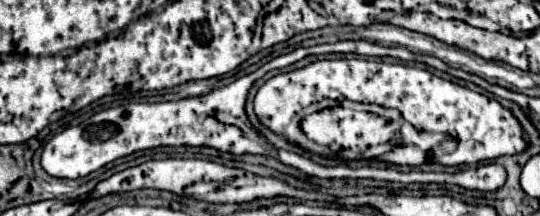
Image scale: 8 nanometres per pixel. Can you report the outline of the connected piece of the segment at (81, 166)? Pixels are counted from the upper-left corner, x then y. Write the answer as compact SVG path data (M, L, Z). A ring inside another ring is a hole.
M345 40L338 41L336 44L315 45L312 48L296 48L294 52L284 54L284 56L278 56L278 58L270 60L268 64L264 64L262 68L258 68L256 72L252 72L248 76L242 76L242 78L238 78L236 82L232 82L232 84L228 84L224 88L212 90L206 96L156 103L131 101L126 105L119 105L110 107L108 110L102 110L102 112L94 114L92 118L88 118L86 122L82 122L78 126L70 126L64 132L56 134L44 146L44 152L42 152L42 168L50 176L76 180L76 178L88 176L90 172L106 166L108 162L112 162L116 158L122 158L122 156L128 156L132 152L146 150L146 148L156 148L156 146L182 146L182 144L186 144L186 146L210 146L210 148L216 148L216 150L222 150L222 152L232 152L232 154L251 153L267 155L267 147L270 143L264 137L258 136L259 133L250 126L250 122L246 118L246 112L244 112L244 104L246 104L248 90L266 72L270 72L274 68L286 68L286 66L290 66L290 64L294 64L294 62L298 62L298 60L310 56L310 54L394 56L394 58L400 58L404 62L418 60L418 62L424 62L424 64L428 64L428 66L432 66L436 70L442 70L442 72L446 72L450 76L456 76L456 78L474 82L476 86L488 90L490 94L500 96L500 98L506 98L506 100L512 100L512 102L518 104L518 92L506 90L502 86L492 86L490 82L486 82L486 80L482 80L482 78L478 78L474 74L468 74L464 70L452 68L452 66L444 64L442 60L438 60L434 56L412 54L406 48L386 48L386 46L380 46L380 44L374 44L374 42L366 40Z

